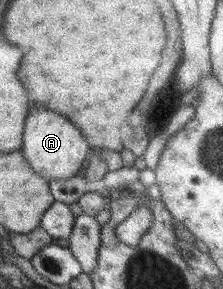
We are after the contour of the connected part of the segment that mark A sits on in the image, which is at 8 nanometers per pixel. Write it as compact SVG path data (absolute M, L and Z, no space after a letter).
M30 106L30 112L24 122L22 146L19 151L25 157L29 168L47 182L75 176L81 162L89 156L91 148L74 127L69 120L61 118L61 114Z

